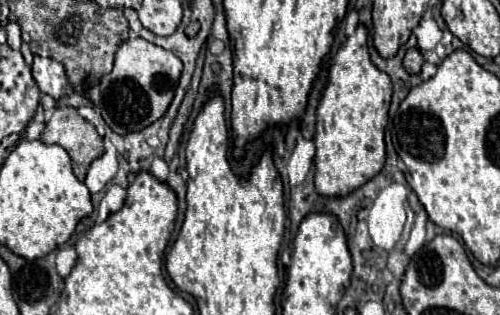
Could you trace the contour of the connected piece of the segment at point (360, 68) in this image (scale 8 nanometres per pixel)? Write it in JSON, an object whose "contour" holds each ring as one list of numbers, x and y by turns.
{"contour":[[360,23,332,57,328,85,318,101,314,183,320,195,346,195,346,191,362,187,366,179,378,175,382,163,386,161,384,127,388,119,392,83,390,77,370,61,366,39,366,27]]}

